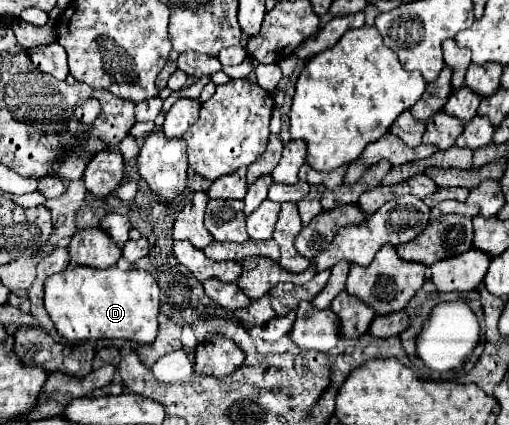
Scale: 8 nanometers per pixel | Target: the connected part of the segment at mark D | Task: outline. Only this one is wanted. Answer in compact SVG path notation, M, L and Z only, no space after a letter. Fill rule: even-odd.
M87 266L67 268L45 280L43 300L57 332L69 342L87 342L97 338L151 342L157 334L159 286L145 270L119 270L117 266L109 266L107 270Z

